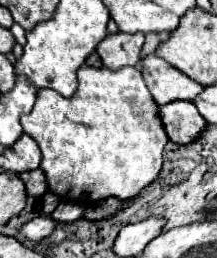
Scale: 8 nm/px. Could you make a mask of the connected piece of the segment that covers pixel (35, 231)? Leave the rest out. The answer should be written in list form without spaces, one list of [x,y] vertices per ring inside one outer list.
[[[39,216],[39,218],[33,218],[25,224],[21,224],[19,232],[29,240],[41,240],[51,234],[53,226],[55,226],[55,220],[51,216]]]

